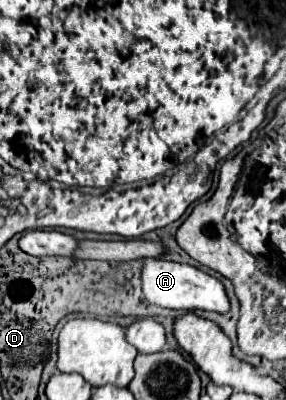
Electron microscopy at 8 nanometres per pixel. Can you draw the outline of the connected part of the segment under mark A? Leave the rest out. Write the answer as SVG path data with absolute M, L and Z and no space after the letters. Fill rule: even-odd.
M143 257L141 261L143 261L141 285L143 285L143 295L149 303L167 309L205 309L205 311L219 311L219 313L225 313L229 309L225 287L217 277L207 275L205 271L191 267L187 263L165 261L159 257L157 259Z

